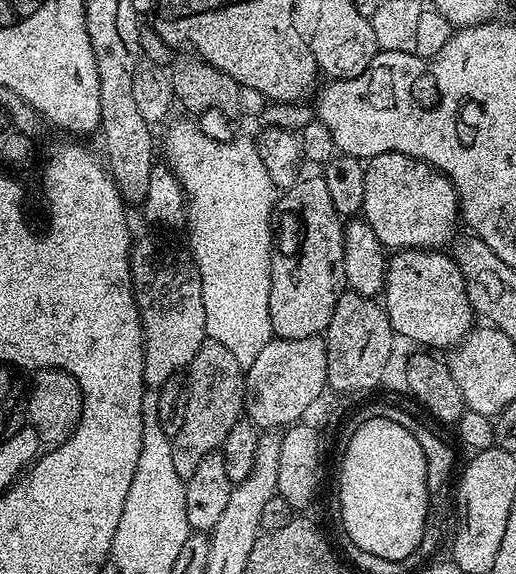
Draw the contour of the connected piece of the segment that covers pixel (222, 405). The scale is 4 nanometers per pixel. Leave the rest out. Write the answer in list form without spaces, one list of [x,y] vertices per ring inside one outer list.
[[[204,340],[202,346],[198,346],[198,354],[194,354],[194,358],[188,364],[186,369],[186,379],[188,381],[188,397],[186,398],[186,419],[182,422],[182,430],[178,430],[178,434],[172,437],[172,453],[174,454],[174,470],[178,470],[178,478],[185,482],[190,478],[190,474],[194,474],[194,470],[198,470],[198,462],[202,462],[202,458],[206,458],[206,454],[223,449],[226,442],[226,434],[230,434],[231,427],[234,422],[238,422],[245,415],[244,410],[244,374],[245,365],[238,362],[238,358],[234,358],[234,354],[230,354],[230,350],[226,350],[226,346],[222,346],[222,342],[214,342],[213,340]]]

